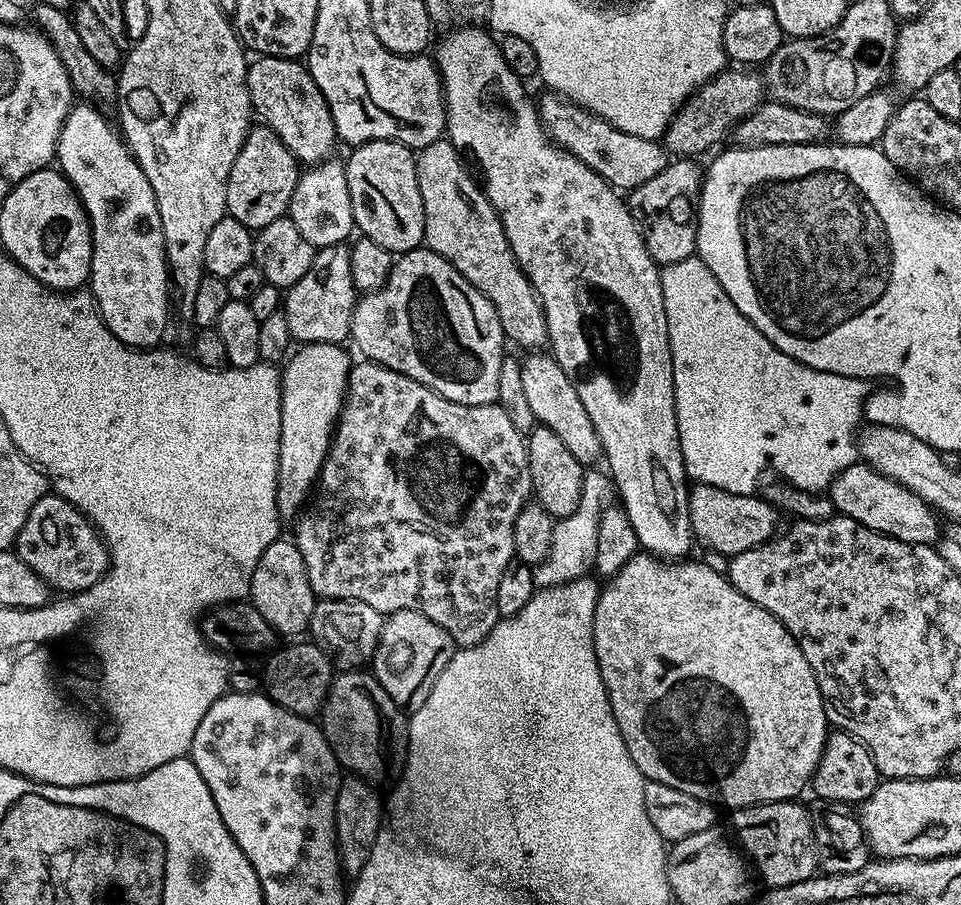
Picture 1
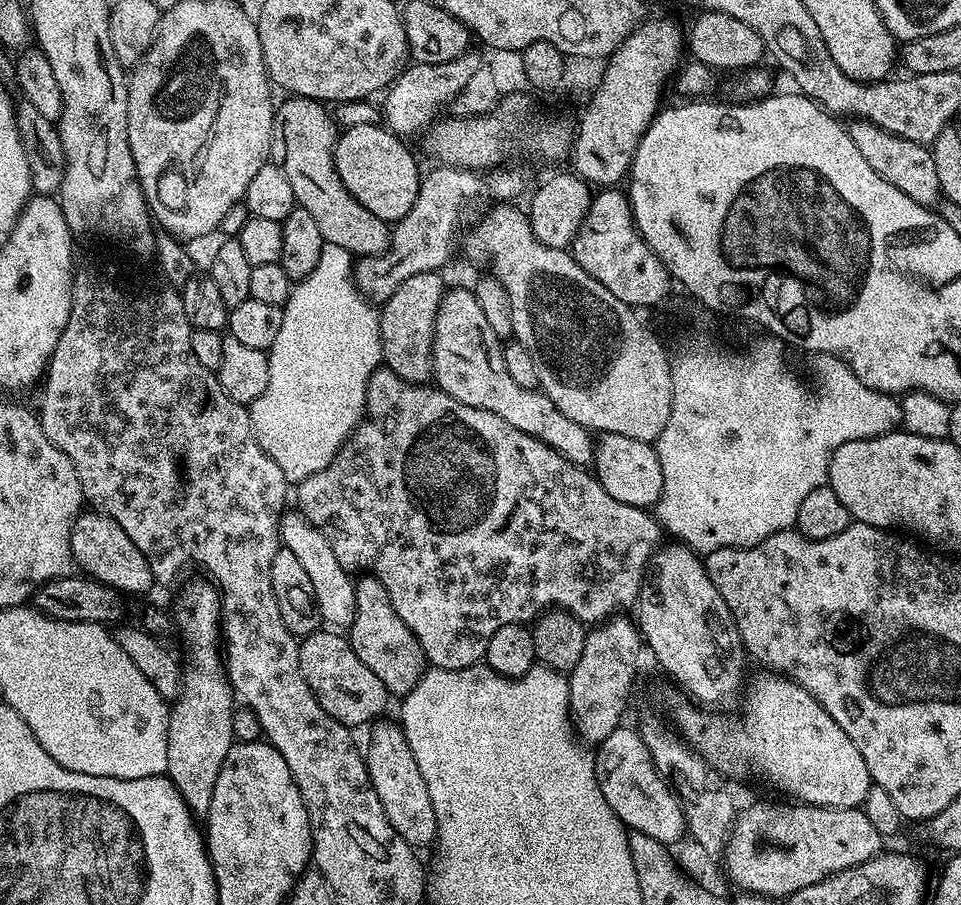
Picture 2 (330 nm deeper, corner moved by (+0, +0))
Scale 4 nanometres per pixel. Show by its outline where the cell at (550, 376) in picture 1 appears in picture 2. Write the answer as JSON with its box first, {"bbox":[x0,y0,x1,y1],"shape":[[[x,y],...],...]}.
{"bbox":[594,433,662,510],"shape":[[[603,433],[594,444],[594,475],[610,498],[618,498],[618,502],[626,502],[626,506],[648,510],[660,501],[662,466],[658,454],[652,444],[638,442],[638,438]]]}

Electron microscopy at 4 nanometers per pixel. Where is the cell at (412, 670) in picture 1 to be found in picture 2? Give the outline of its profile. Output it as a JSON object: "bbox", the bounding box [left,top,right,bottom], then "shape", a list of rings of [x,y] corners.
{"bbox":[350,574,426,698],"shape":[[[371,574],[361,575],[359,579],[355,581],[354,622],[350,629],[352,649],[354,654],[358,654],[358,658],[362,658],[362,662],[366,662],[366,666],[370,666],[370,670],[374,670],[374,674],[378,674],[382,686],[386,686],[389,694],[393,697],[403,698],[410,690],[414,690],[414,686],[426,671],[424,651],[418,638],[410,630],[410,626],[406,626],[406,622],[402,622],[402,618],[398,618],[398,610],[394,610],[386,586],[382,586],[382,582],[378,582],[378,578]]]}

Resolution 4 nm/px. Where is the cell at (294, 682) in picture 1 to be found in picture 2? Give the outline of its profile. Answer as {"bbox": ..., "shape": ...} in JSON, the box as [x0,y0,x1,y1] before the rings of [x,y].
{"bbox":[299,630,390,726],"shape":[[[317,630],[303,637],[299,645],[302,678],[306,686],[310,686],[322,710],[330,714],[330,718],[349,726],[357,726],[364,723],[367,725],[385,715],[384,707],[390,701],[390,694],[386,686],[382,686],[378,674],[374,674],[374,670],[370,670],[370,666],[366,666],[358,654],[354,654],[347,635],[336,630]]]}

